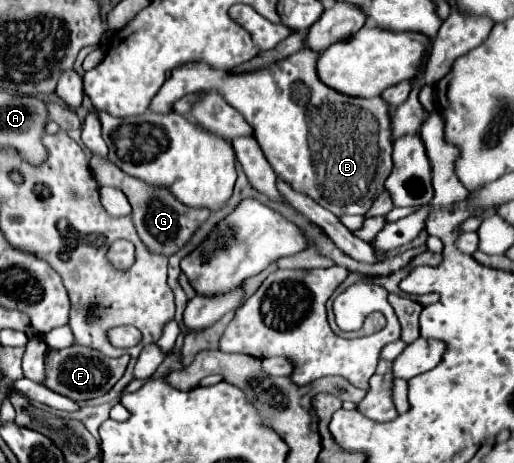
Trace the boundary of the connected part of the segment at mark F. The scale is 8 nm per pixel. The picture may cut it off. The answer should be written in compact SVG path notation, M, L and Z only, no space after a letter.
M76 343L66 349L60 349L60 351L50 349L46 355L46 383L44 385L60 395L66 395L68 399L74 399L74 401L94 399L94 397L108 393L114 387L114 383L124 375L128 361L130 361L130 355L110 359L110 357L104 357L96 349L76 345Z

